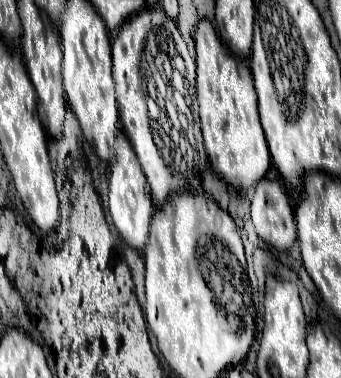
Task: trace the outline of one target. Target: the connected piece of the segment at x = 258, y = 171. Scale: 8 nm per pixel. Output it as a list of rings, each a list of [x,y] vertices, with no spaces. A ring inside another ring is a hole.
[[[200,20],[196,28],[196,92],[198,92],[198,114],[202,120],[202,136],[206,154],[210,160],[212,170],[234,190],[250,190],[256,186],[260,178],[264,178],[266,170],[270,168],[268,144],[264,140],[264,132],[260,128],[260,118],[256,116],[256,90],[252,88],[252,74],[248,66],[232,56],[228,48],[220,42],[216,30],[212,28],[210,20]]]

